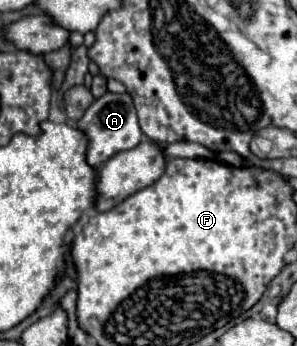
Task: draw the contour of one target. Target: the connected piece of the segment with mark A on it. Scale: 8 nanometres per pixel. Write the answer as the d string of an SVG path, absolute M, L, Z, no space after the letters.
M107 92L99 100L95 100L87 108L87 112L77 120L77 128L89 140L87 164L91 168L99 168L113 154L121 152L121 150L131 150L143 140L143 132L141 132L139 122L137 122L137 112L135 112L135 106L133 106L133 100L131 100L129 94L111 94L111 92Z

